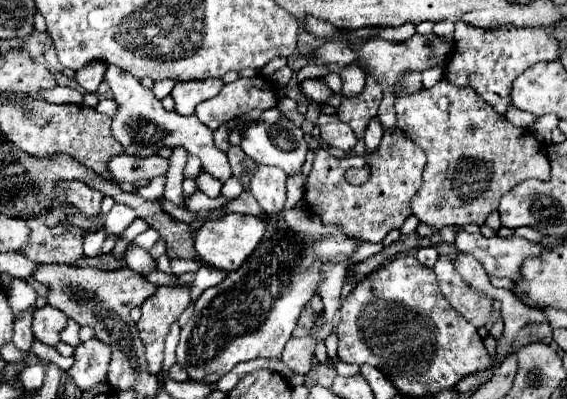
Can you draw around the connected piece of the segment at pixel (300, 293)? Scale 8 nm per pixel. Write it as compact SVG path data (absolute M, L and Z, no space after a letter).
M289 209L289 211L285 211L285 213L277 213L277 215L269 221L261 243L259 243L257 249L245 259L245 263L243 263L237 271L229 273L229 275L223 279L223 283L219 283L219 285L215 285L215 287L209 287L209 289L203 291L201 297L197 299L195 311L193 311L191 319L189 319L189 321L185 323L185 327L181 329L181 339L179 339L179 345L177 345L177 363L179 363L183 369L187 369L189 379L205 381L205 383L215 383L215 381L219 381L221 375L225 375L227 371L231 371L231 369L233 369L237 363L241 363L241 361L251 361L251 359L259 359L259 357L263 357L263 359L281 359L283 347L285 347L285 343L291 339L291 333L293 333L293 329L295 329L295 325L297 325L297 319L299 319L301 309L303 309L305 303L311 301L311 297L319 291L319 285L321 285L321 281L323 281L323 271L321 271L321 267L323 267L325 263L345 263L345 265L351 265L351 255L357 251L359 243L361 243L361 239L347 235L347 233L345 233L341 227L337 227L335 223L323 223L321 217L315 215L315 213L307 215L307 211L301 211L301 209Z

